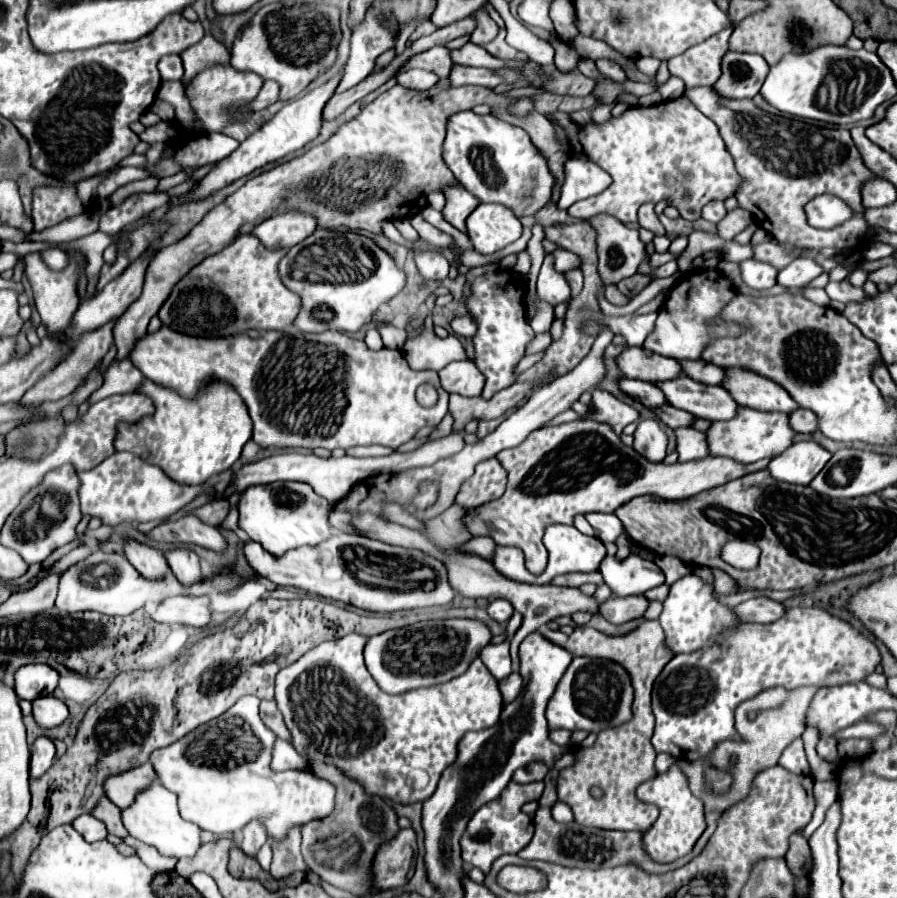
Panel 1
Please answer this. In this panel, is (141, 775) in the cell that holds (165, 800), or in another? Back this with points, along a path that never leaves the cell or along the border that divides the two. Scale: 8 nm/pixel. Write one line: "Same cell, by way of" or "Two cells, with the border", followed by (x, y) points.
Two cells, with the border (121, 809), (130, 806), (136, 799), (138, 792), (144, 791), (144, 788), (157, 781)

